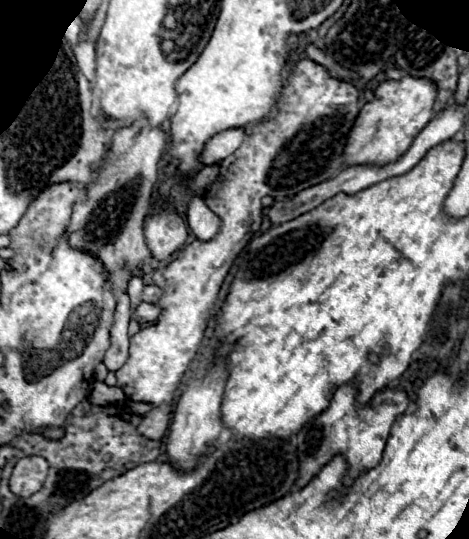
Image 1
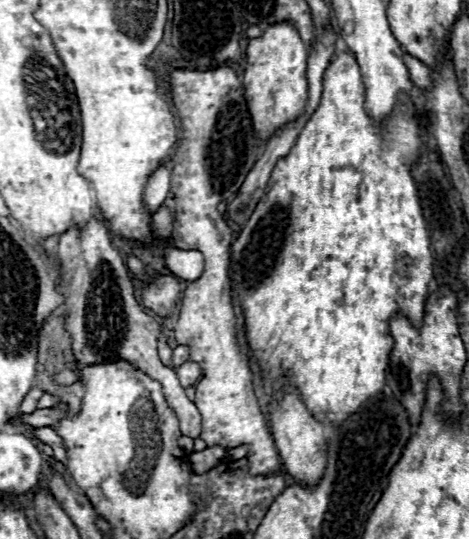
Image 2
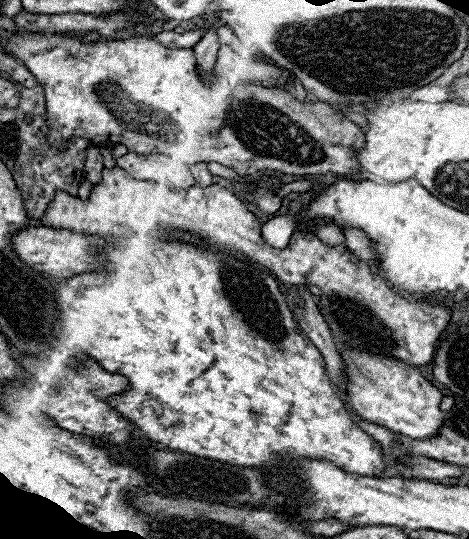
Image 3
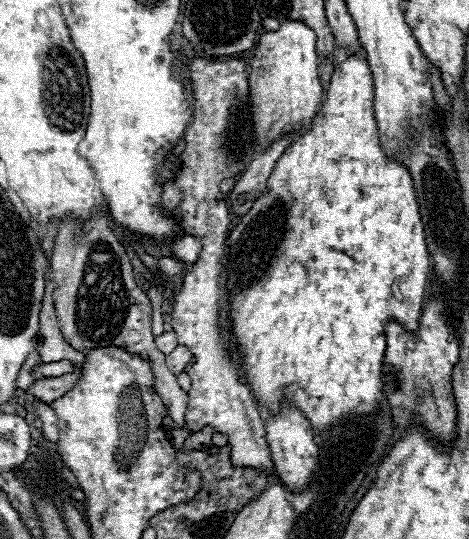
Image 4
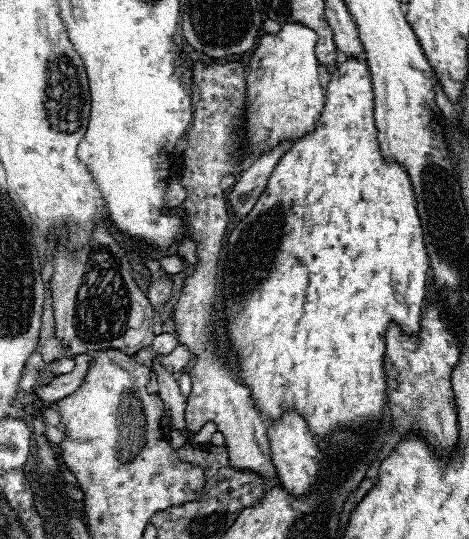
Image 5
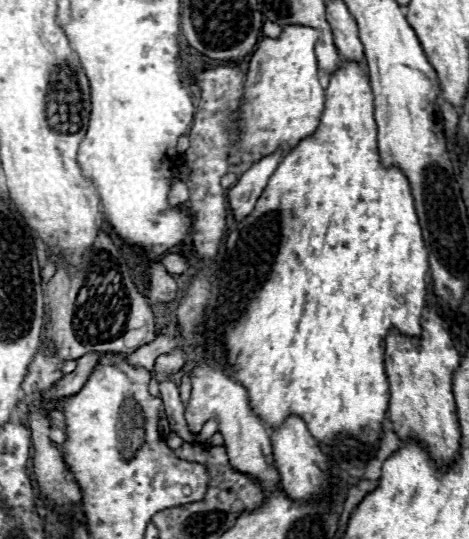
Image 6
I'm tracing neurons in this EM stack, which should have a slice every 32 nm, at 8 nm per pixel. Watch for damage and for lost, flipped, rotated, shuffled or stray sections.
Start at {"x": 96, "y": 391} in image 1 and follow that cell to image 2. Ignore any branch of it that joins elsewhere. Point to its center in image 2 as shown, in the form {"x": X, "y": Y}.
{"x": 205, "y": 460}

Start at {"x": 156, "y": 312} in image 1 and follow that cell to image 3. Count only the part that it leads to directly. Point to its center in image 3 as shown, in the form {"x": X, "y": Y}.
{"x": 179, "y": 177}

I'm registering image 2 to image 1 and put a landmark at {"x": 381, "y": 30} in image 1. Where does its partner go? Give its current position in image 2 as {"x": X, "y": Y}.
{"x": 215, "y": 4}

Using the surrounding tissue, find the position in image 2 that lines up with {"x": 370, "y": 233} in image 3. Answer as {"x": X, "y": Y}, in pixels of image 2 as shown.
{"x": 144, "y": 183}

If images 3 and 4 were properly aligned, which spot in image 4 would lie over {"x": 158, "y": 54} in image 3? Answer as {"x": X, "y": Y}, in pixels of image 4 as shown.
{"x": 67, "y": 431}

